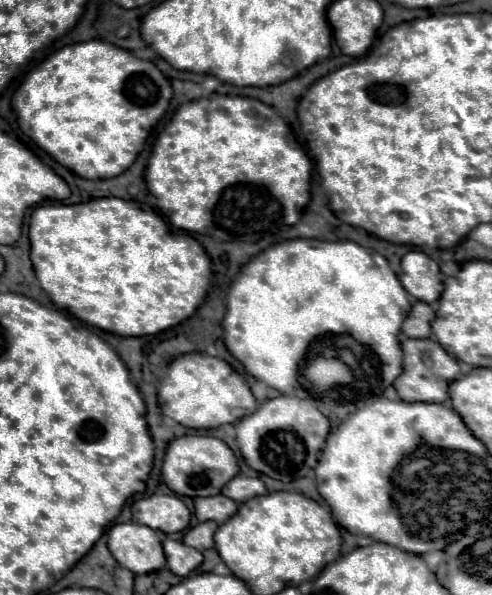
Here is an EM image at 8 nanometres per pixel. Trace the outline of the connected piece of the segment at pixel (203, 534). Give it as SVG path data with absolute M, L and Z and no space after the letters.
M204 521L204 523L198 523L196 527L188 529L186 535L184 535L184 543L198 549L198 551L206 551L210 547L214 547L214 533L216 533L218 525L214 521Z

